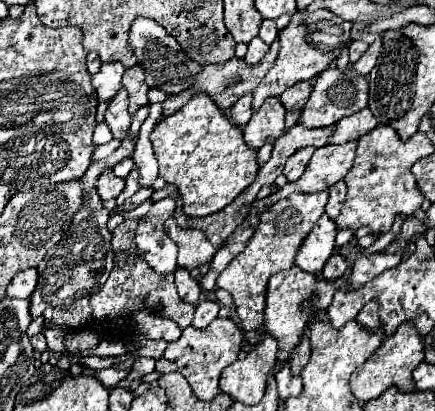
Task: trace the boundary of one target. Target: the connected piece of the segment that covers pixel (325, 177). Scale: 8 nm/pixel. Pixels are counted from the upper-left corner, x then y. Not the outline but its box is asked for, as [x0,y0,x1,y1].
[249,140,357,226]

